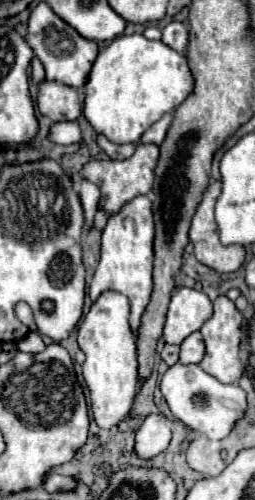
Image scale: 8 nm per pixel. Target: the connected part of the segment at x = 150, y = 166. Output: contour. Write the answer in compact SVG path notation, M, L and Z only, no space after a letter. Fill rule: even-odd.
M137 144L137 150L127 160L91 160L85 164L81 176L91 180L101 190L101 208L107 216L115 214L125 202L133 200L139 194L149 194L155 180L155 164L159 160L159 146L157 144Z

